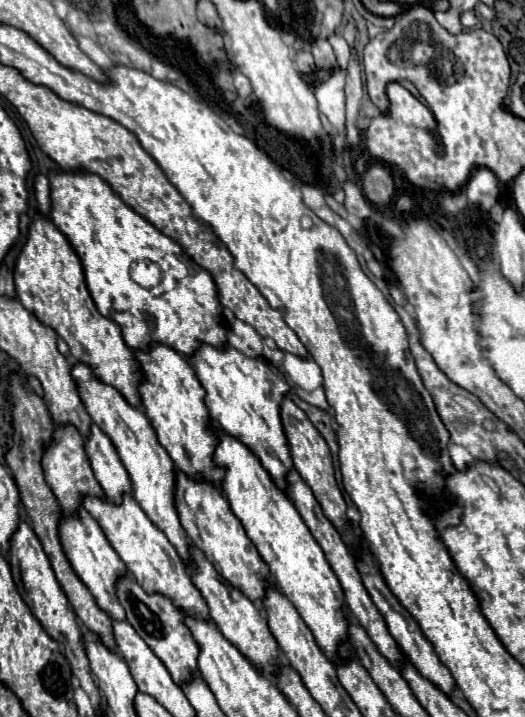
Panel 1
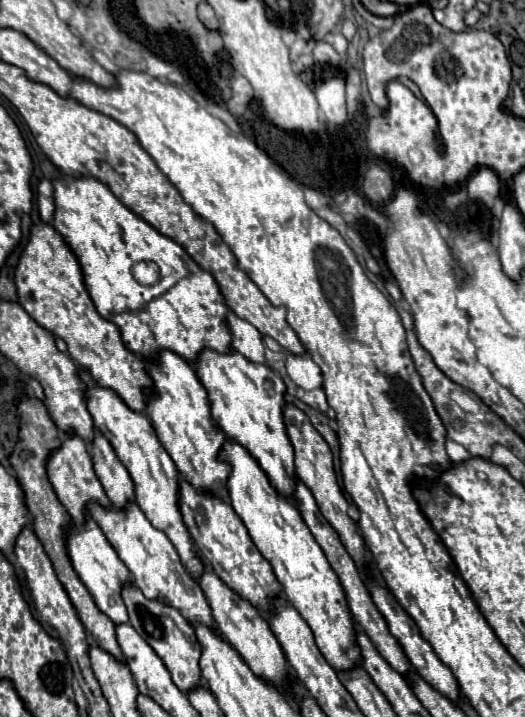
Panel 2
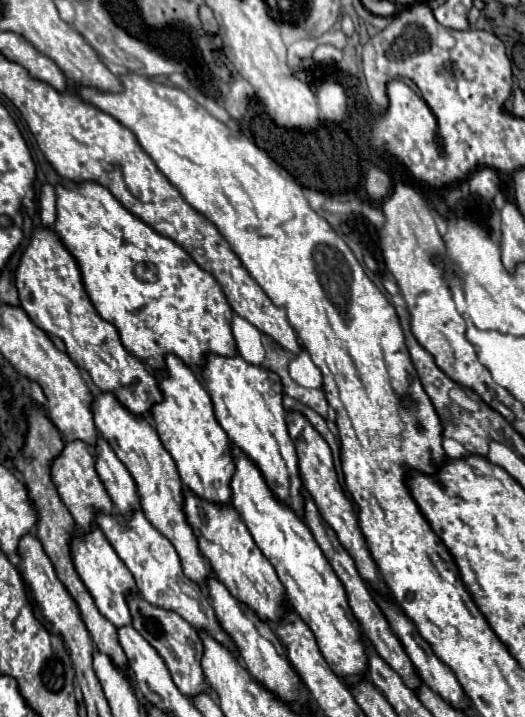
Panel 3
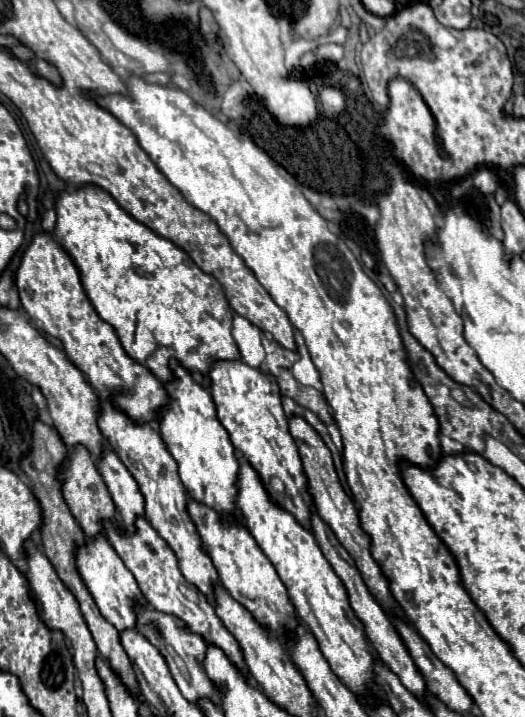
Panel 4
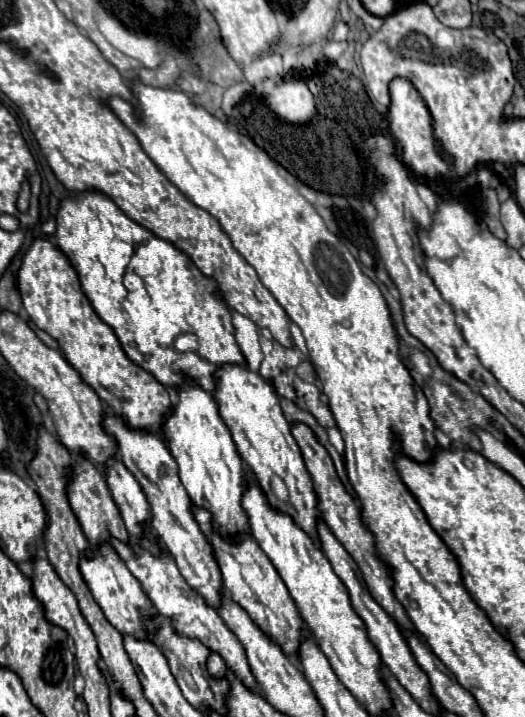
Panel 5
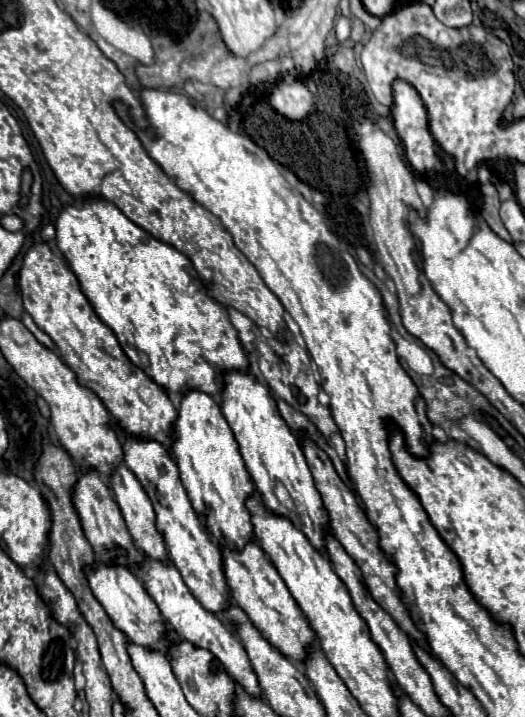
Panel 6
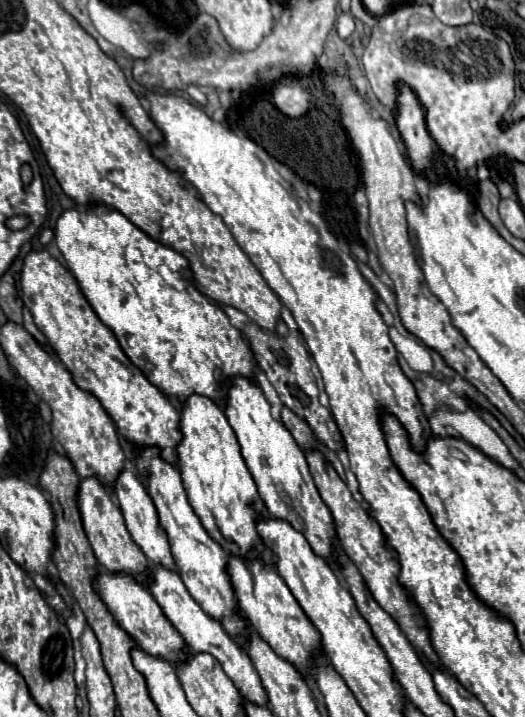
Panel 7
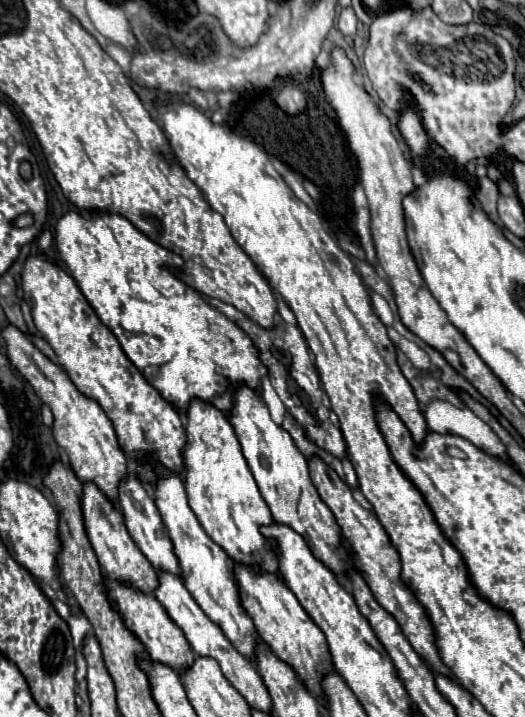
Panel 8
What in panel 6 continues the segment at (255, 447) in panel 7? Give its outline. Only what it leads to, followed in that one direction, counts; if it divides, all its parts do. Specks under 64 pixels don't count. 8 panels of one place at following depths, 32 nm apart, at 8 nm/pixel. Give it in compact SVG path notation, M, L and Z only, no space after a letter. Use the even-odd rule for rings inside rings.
M230 370L230 372L224 372L224 386L222 386L220 398L222 398L222 402L220 402L222 416L226 418L228 426L234 432L240 454L246 462L246 468L252 476L252 482L256 484L256 488L262 494L264 504L274 514L290 518L292 524L308 536L312 546L316 550L324 552L324 532L322 530L328 528L326 510L322 508L322 500L320 500L320 494L314 486L314 480L312 480L312 474L310 474L308 464L304 460L302 448L298 446L296 436L290 432L284 418L280 416L278 404L276 404L274 396L270 394L270 388L260 384L260 380L250 372ZM276 480L280 480L286 486L286 490L290 492L292 508L286 508L276 498L276 494L274 494Z

